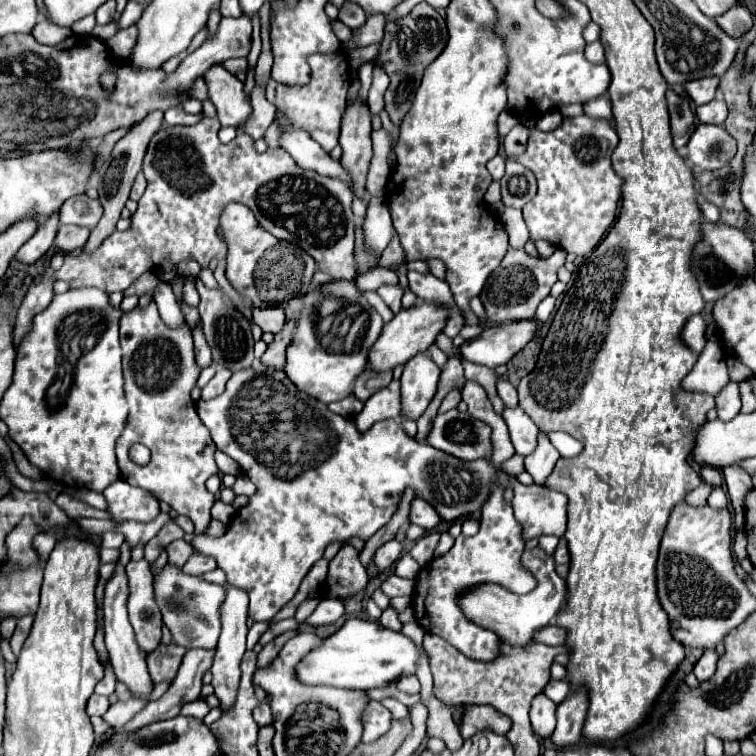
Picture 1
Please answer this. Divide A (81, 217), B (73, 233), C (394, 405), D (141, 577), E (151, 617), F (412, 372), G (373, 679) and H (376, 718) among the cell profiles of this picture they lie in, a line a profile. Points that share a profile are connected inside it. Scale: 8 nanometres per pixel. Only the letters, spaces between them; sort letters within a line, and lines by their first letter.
A
B
C
D E
F
G
H

